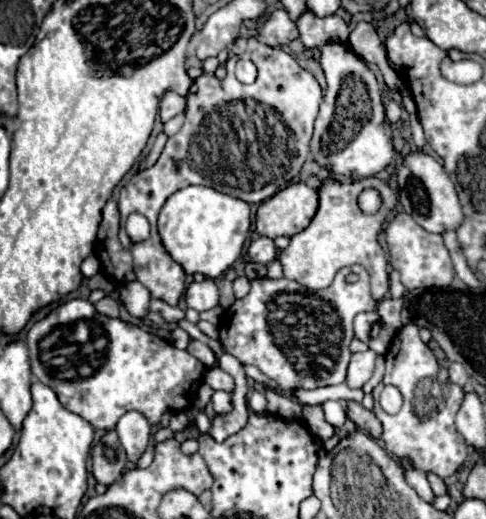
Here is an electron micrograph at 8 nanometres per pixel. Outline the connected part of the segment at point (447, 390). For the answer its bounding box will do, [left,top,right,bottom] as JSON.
[373,323,467,479]

